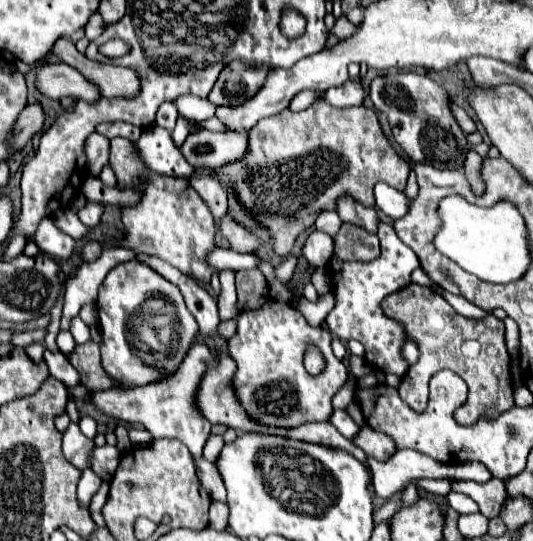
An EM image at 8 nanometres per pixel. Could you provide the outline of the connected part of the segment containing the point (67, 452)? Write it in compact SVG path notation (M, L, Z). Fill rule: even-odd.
M70 422L70 426L64 432L64 442L62 442L62 452L70 464L76 468L84 470L86 468L86 456L90 454L90 448L94 446L92 440L88 440L76 422Z

